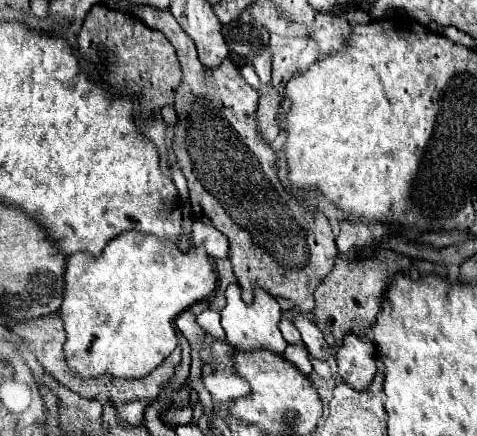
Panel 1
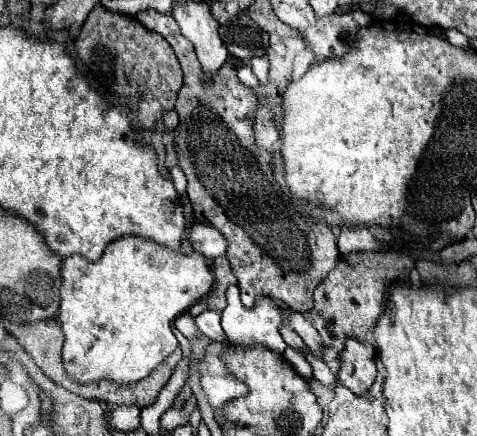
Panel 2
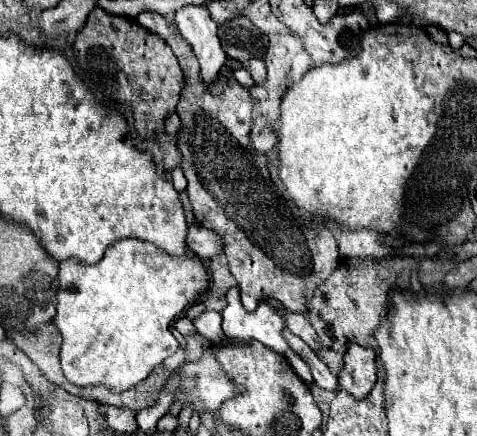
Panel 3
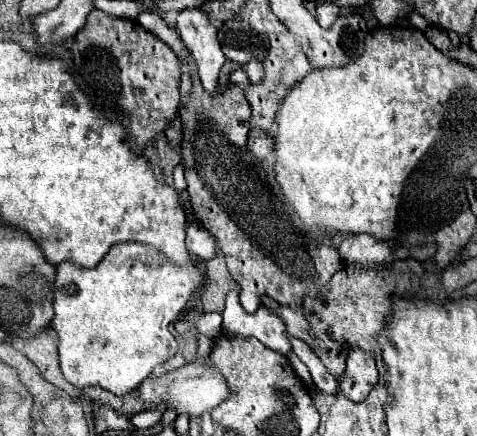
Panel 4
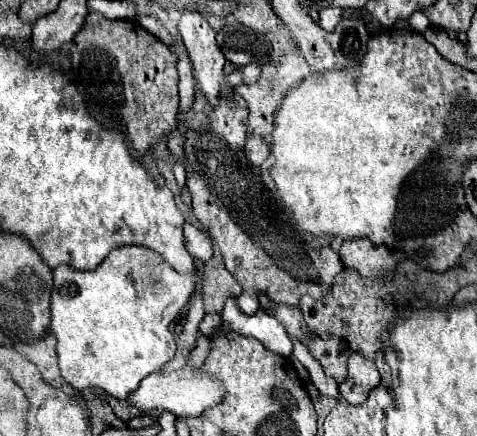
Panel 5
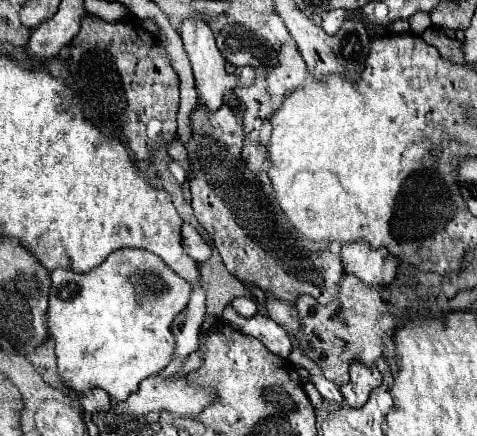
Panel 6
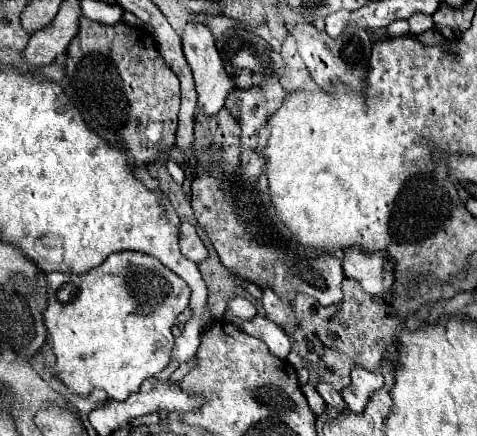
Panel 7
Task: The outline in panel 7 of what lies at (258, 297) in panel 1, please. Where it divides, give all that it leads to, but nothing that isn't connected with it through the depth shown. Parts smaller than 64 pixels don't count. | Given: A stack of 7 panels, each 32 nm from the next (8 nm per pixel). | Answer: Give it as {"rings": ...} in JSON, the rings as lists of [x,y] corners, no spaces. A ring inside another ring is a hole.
{"rings":[[[256,314],[252,320],[232,320],[242,332],[262,340],[270,352],[282,360],[290,354],[290,336],[272,320]]]}

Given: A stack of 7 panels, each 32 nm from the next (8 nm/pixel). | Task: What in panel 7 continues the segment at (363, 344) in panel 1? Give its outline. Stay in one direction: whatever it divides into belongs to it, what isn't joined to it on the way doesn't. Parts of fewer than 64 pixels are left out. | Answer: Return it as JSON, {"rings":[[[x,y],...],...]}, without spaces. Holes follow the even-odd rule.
{"rings":[[[352,368],[350,374],[352,382],[348,388],[344,388],[342,396],[350,410],[362,412],[370,400],[370,394],[384,384],[384,378],[380,372],[368,372],[366,368]]]}

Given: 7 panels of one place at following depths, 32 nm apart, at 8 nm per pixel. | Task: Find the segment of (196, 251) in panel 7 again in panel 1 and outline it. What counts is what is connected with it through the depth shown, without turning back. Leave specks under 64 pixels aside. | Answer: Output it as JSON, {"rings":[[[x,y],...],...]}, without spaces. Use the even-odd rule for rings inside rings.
{"rings":[[[194,222],[192,240],[196,246],[204,246],[212,258],[228,258],[230,244],[228,244],[226,236],[220,230],[216,230],[214,226],[204,224],[204,222]]]}

